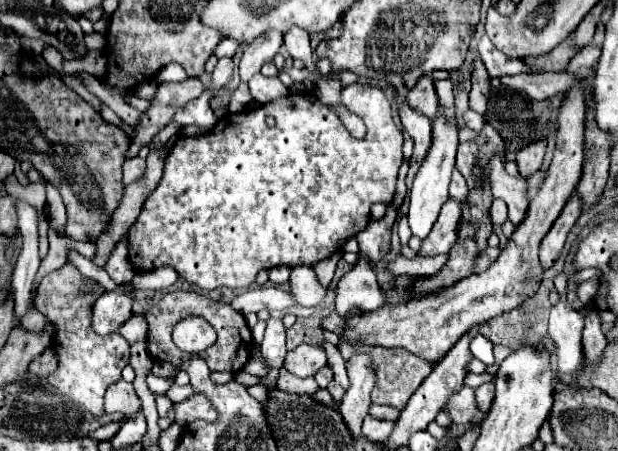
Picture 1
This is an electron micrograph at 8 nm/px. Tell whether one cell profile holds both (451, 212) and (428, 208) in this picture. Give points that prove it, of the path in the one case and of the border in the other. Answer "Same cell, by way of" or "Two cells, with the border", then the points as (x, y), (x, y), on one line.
Two cells, with the border (423, 239), (433, 229), (439, 217), (439, 212), (449, 197)

